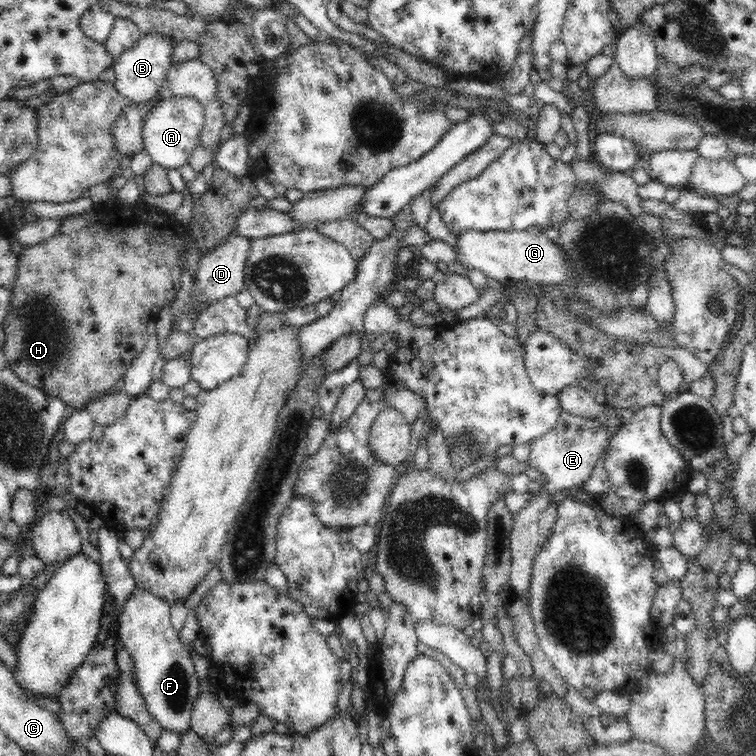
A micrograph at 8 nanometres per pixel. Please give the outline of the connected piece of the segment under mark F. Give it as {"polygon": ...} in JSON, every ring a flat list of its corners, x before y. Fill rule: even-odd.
{"polygon":[[134,586,122,614,118,616,118,636,133,660,134,683,146,709,164,731,182,735,191,729,191,713,201,694,194,660,180,642,171,623,171,604]]}

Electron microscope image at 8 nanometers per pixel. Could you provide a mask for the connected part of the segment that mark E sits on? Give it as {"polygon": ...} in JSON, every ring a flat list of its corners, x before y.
{"polygon":[[562,412,552,430,531,442,529,459,525,463,547,478,544,489,547,494,554,495,556,492,582,488,583,483,588,481,594,472,598,457,608,449,608,426,610,424,600,424,593,418]]}

